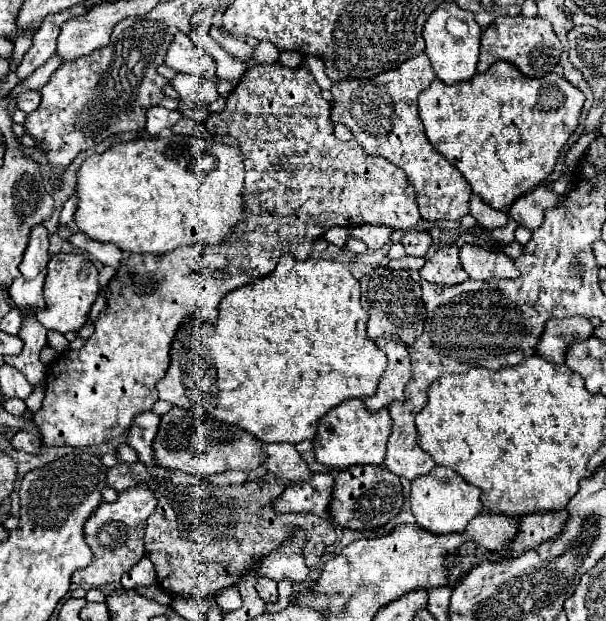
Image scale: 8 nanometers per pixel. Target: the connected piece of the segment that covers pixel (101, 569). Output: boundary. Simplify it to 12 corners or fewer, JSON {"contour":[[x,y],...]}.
{"contour":[[144,482],[84,526],[92,564],[72,582],[120,582],[144,556],[158,500]]}

